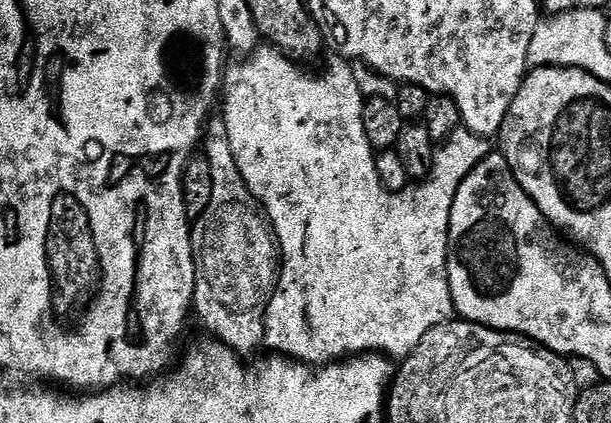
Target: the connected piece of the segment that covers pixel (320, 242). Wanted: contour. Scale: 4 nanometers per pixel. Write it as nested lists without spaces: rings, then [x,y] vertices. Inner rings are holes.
[[[270,44],[260,45],[250,54],[246,60],[239,60],[236,66],[228,65],[223,76],[223,85],[221,87],[221,117],[225,120],[225,124],[229,128],[229,144],[233,144],[233,160],[237,160],[237,168],[241,168],[241,176],[245,180],[245,184],[249,188],[249,192],[253,192],[255,199],[259,201],[263,207],[268,219],[269,225],[277,239],[277,249],[281,255],[281,269],[279,272],[279,280],[275,294],[271,298],[271,303],[267,305],[267,315],[263,317],[265,324],[265,346],[268,351],[274,352],[276,355],[284,358],[290,358],[296,362],[302,362],[312,368],[322,368],[328,364],[342,362],[345,358],[353,358],[361,354],[382,354],[391,360],[402,360],[408,358],[417,348],[417,344],[421,344],[421,340],[433,328],[437,328],[441,324],[452,321],[456,317],[455,305],[453,304],[453,296],[449,292],[449,272],[447,271],[447,253],[449,252],[449,216],[453,212],[453,200],[457,196],[457,188],[461,188],[461,184],[465,180],[465,176],[469,176],[469,172],[473,172],[473,168],[477,168],[477,164],[481,164],[481,160],[485,160],[489,153],[488,139],[477,136],[473,131],[460,128],[454,130],[447,137],[446,142],[442,143],[435,151],[435,164],[431,170],[429,180],[420,181],[418,184],[412,185],[410,188],[403,190],[397,194],[391,194],[382,187],[381,181],[377,176],[376,151],[371,145],[369,136],[365,136],[365,120],[363,119],[364,96],[358,88],[357,80],[354,79],[354,65],[350,61],[344,60],[338,56],[332,57],[332,62],[328,64],[327,71],[318,78],[315,74],[306,74],[302,65],[296,64],[282,54],[280,50],[275,49]]]

